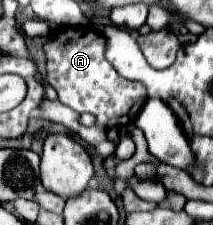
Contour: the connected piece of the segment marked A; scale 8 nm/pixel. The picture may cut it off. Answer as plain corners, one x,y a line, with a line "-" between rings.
66,27
56,31
44,45
48,83
56,89
60,103
78,113
92,113
98,127
112,129
128,121
132,109
132,123
146,103
146,89
142,83
122,79
106,59
106,39
100,31
90,27

